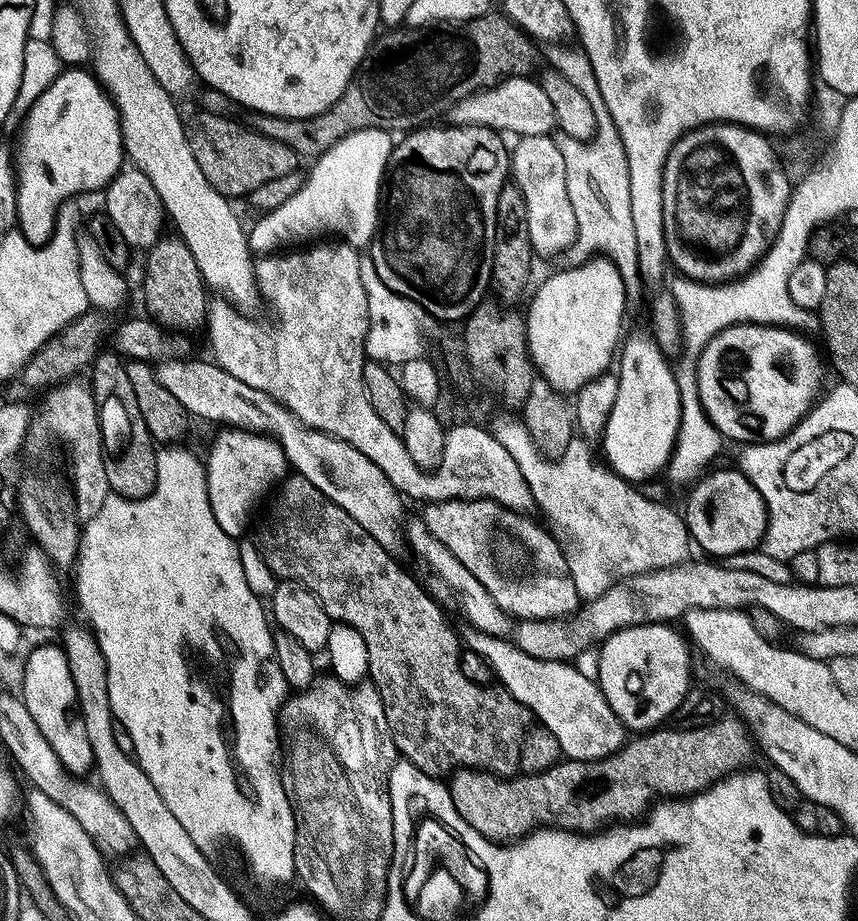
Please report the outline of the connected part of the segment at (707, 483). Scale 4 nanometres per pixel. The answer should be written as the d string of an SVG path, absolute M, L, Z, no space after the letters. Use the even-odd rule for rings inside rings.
M732 468L711 469L703 473L691 485L693 488L686 500L686 506L682 508L682 517L693 543L714 555L711 556L714 558L757 549L763 543L768 525L764 499L744 472Z

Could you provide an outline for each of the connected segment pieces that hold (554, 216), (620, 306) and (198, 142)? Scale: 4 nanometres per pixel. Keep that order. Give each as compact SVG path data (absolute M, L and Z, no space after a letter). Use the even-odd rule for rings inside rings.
M551 135L522 136L515 143L516 148L514 144L510 152L510 176L522 190L522 198L526 198L526 222L533 253L537 257L556 256L564 251L567 253L573 247L577 232L573 207L570 206L566 190L566 164L562 160L562 153Z
M589 258L571 267L565 272L556 272L546 277L540 289L531 293L532 305L526 308L528 353L532 356L532 363L542 379L561 394L575 394L582 386L586 386L586 382L609 371L611 364L608 363L611 360L613 363L617 355L622 340L620 327L624 324L626 289L615 264L607 258Z
M200 112L186 124L190 151L198 161L206 182L214 186L223 196L229 198L247 197L260 186L279 178L298 168L298 157L290 146L282 146L274 138L258 134L247 123L231 120L228 116L219 116L216 112Z

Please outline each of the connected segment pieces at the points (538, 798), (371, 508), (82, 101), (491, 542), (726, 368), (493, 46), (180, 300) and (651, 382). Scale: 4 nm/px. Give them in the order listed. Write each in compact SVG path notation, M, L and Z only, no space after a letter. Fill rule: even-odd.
M735 714L721 715L720 719L700 728L668 727L661 726L625 739L624 745L604 760L564 758L554 767L541 772L509 777L483 772L480 768L457 768L447 781L448 793L454 802L454 810L458 810L465 822L488 840L511 842L545 826L591 834L609 827L613 822L632 822L643 817L657 798L694 796L730 773L741 771L754 753L752 734L747 724Z
M180 358L159 361L154 372L158 382L182 403L189 417L196 419L197 416L217 426L272 437L285 452L295 475L306 478L306 482L314 482L326 498L342 506L342 510L346 510L346 514L350 514L350 518L354 518L354 522L365 528L382 547L396 550L400 544L400 519L404 516L405 501L390 478L386 478L386 474L382 474L382 470L378 470L362 450L354 450L354 446L336 436L306 426L289 408L270 398L270 394L262 394L262 390L246 386L246 382L234 378L234 374L226 374L226 370L211 359L184 362Z
M68 66L61 71L60 75L51 81L52 85L37 98L32 104L32 109L28 112L28 117L24 120L24 125L20 128L20 145L14 148L14 167L16 170L16 224L18 231L29 244L39 246L46 244L52 232L56 229L56 217L65 202L71 201L72 196L76 196L79 192L96 192L107 189L109 182L116 177L122 165L126 160L124 151L124 135L120 133L120 115L116 113L116 105L109 98L104 87L100 85L99 80L87 67L84 66Z
M441 500L427 505L424 524L428 535L450 550L494 598L500 609L517 621L555 620L577 611L581 600L575 592L560 541L545 525L535 524L531 515L515 512L493 500Z
M735 324L726 330L722 330L704 347L700 359L696 362L698 394L702 398L704 413L708 415L714 427L719 430L721 437L728 439L729 436L732 440L741 440L739 443L744 446L762 444L766 440L780 440L788 435L788 431L790 431L791 428L812 409L812 405L816 403L818 397L821 395L822 389L825 387L824 368L826 372L826 364L822 359L821 349L819 352L819 350L808 340L811 339L809 339L807 335L801 334L791 328L785 328L774 324Z
M495 11L463 21L464 36L456 32L447 36L444 32L417 30L412 26L377 35L374 41L378 54L374 58L376 72L357 71L338 102L322 114L307 116L306 122L316 122L316 132L326 132L326 146L334 138L342 138L342 132L349 136L350 130L382 128L400 134L435 121L432 119L439 112L447 113L453 104L484 88L493 88L512 76L531 77L540 60L536 53L537 41L507 16Z
M161 235L160 239L147 249L148 261L144 264L144 304L148 307L147 315L156 323L162 325L177 334L189 334L205 327L208 319L208 306L210 303L210 292L202 278L202 270L198 270L198 262L194 262L194 254L181 240L179 235Z
M651 335L632 336L627 340L628 337L618 352L618 398L614 398L614 408L610 410L602 441L604 440L604 456L608 459L604 459L607 467L624 480L639 482L638 480L648 480L659 472L661 475L668 467L680 425L680 391L669 357Z

